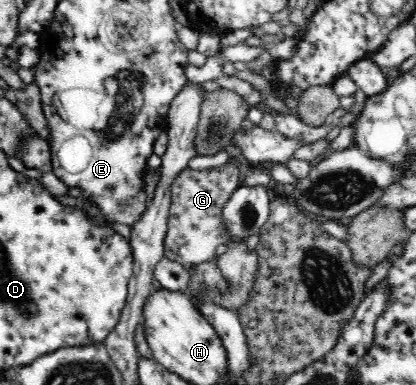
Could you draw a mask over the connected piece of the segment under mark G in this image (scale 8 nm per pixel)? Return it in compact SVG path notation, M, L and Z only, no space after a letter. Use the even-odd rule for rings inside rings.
M231 161L203 170L188 167L181 170L171 183L172 203L164 239L164 256L191 271L185 293L193 301L197 297L208 299L236 314L249 301L259 271L257 251L249 252L245 238L235 240L223 228L222 212L231 194L240 186L238 175L239 168Z

